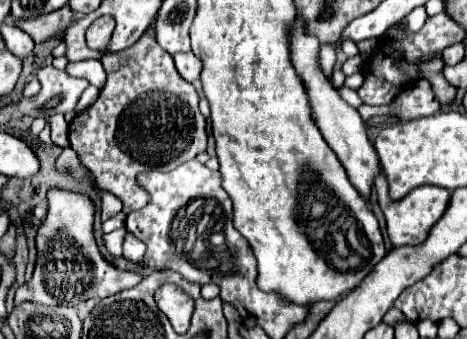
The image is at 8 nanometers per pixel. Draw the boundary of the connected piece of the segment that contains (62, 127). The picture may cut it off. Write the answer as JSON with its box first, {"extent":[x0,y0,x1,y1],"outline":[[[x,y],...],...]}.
{"extent":[48,114,68,148],"outline":[[[54,114],[48,118],[50,130],[52,130],[52,142],[56,146],[66,148],[68,146],[68,124],[64,120],[64,114]]]}

